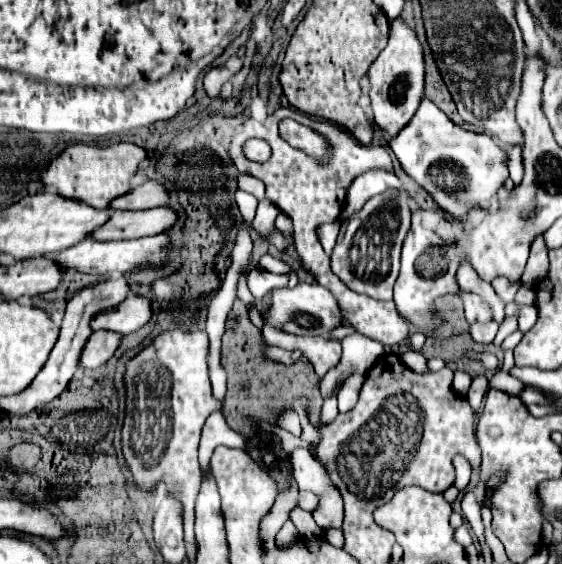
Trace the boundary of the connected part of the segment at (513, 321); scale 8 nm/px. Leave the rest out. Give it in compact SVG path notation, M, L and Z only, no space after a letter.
M511 317L511 318L507 318L506 320L504 320L504 322L501 324L497 335L493 341L493 344L496 347L500 347L502 342L504 341L504 339L512 334L514 331L516 331L518 329L518 321L517 318Z

